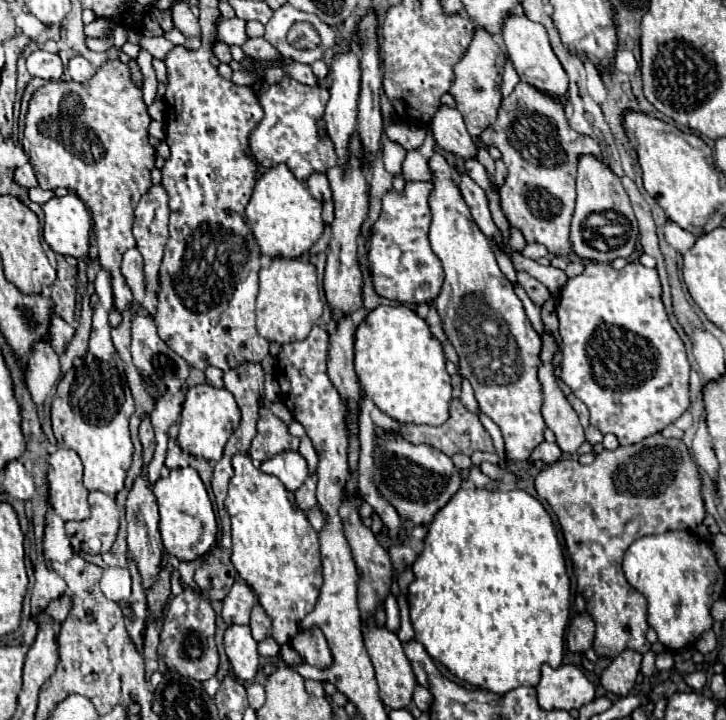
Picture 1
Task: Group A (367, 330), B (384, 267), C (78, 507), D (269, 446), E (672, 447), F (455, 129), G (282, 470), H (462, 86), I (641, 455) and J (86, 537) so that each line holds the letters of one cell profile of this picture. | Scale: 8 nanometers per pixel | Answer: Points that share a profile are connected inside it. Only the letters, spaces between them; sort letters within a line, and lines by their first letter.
A
B
C
D
E I
F
G
H
J

